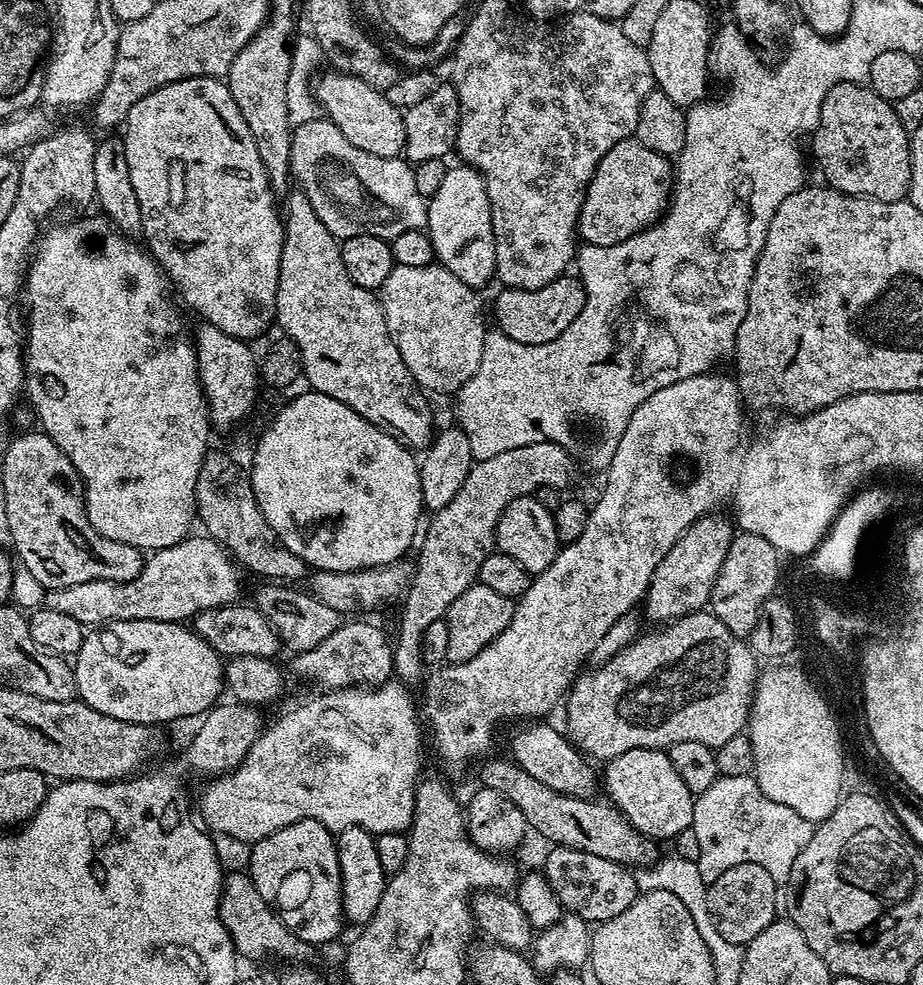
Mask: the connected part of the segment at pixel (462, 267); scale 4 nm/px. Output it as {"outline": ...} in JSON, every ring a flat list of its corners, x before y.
{"outline":[[449,167,438,194,427,201,428,227,432,250,438,264,460,279,466,286,480,290,496,275,494,230,490,214,490,198,486,194,484,177,475,168]]}

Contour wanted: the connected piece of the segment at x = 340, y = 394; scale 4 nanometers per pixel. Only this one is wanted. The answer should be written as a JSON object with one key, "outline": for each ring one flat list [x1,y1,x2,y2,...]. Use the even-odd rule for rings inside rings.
{"outline":[[292,190,292,191,289,191,289,193,288,193,288,195,287,195,287,197,286,197,286,203,288,203,288,212,287,212,287,208,286,208,286,219,285,219,285,220,284,220,284,245,283,245,283,246,282,246,282,258,281,258,281,259,280,259,280,285,279,285,279,286,278,286,278,290,277,290,277,291,276,291,276,318,275,318,275,323,276,323,276,324,277,324,277,325,279,325,279,324,281,324,281,326,282,326,282,327,284,327,284,332,283,332,283,335,284,335,284,336,285,336,285,337,287,337,287,339,290,339,290,340,292,340,292,341,293,341,293,342,294,342,294,343,296,343,296,345,297,345,297,346,298,346,298,350,299,350,299,351,300,351,300,363,301,363,301,365,302,365,302,376,303,376,303,379,304,379,304,380,305,380,305,381,306,381,306,380,307,380,307,379,308,379,308,384,307,384,307,387,308,387,308,388,309,388,309,389,311,389,311,391,314,391,314,392,321,392,321,393,322,393,322,394,326,394,326,395,327,395,327,396,329,396,329,397,330,397,330,398,338,398,338,402,342,402,342,403,343,403,343,404,345,404,345,405,346,405,346,406,350,406,350,410,354,410,354,411,355,411,355,412,357,412,357,413,358,413,358,414,362,414,362,418,366,418,366,419,367,419,367,420,368,420,368,421,370,421,370,423,371,423,371,424,373,424,373,423,374,423,374,421,375,421,375,420,380,420,380,418,382,418,382,420,388,420,388,422,396,422,396,426,400,426,400,430,402,430,402,432,404,432,404,434,406,434,406,436,408,436,408,438,410,438,410,440,412,440,412,442,416,442,416,450,424,450,424,449,427,449,427,447,428,447,428,445,429,445,429,444,431,444,431,443,432,443,432,441,433,441,433,439,434,439,434,424,426,424,426,420,424,420,424,418,422,418,422,416,414,416,414,420,396,420,396,418,394,418,394,414,396,414,396,412,398,412,398,410,400,410,400,412,402,412,402,408,404,408,404,406,402,406,402,400,404,400,404,392,402,392,402,390,404,390,404,388,406,388,406,382,408,382,408,379,409,379,409,378,411,378,411,377,412,377,412,374,411,374,411,372,410,372,410,370,408,370,408,369,407,369,407,366,406,366,406,362,404,362,404,361,403,361,403,358,402,358,402,355,400,355,400,354,399,354,399,350,398,350,398,346,397,346,397,345,396,345,396,344,395,344,395,343,394,343,394,342,393,342,393,341,392,341,392,338,391,338,391,334,390,334,390,330,389,330,389,329,388,329,388,328,387,328,387,322,386,322,386,318,385,318,385,317,384,317,384,312,383,312,383,306,382,306,382,304,381,304,381,301,380,301,380,300,379,300,379,299,378,299,378,296,377,296,377,293,376,293,376,292,375,292,375,291,372,291,372,290,369,290,369,289,366,289,366,288,363,288,363,287,362,287,362,286,358,286,358,285,357,285,357,284,356,284,356,283,355,283,355,282,354,282,354,278,350,278,350,274,346,274,346,266,342,266,342,254,341,254,341,253,340,253,340,246,341,246,341,241,340,241,340,240,339,240,339,239,338,239,338,237,336,237,336,236,335,236,335,235,334,235,334,234,330,234,330,230,326,230,326,226,322,226,322,218,318,218,318,214,314,214,314,206,310,206,310,198,306,198,306,194,305,194,305,193,304,193,304,192,302,192,302,191,299,191,299,190],[392,382,394,382,394,384,396,384,396,386,398,386,398,390,400,390,400,386,402,386,402,390,400,390,400,392,398,392,398,394,394,394,394,392,390,392,390,386,392,386]]}

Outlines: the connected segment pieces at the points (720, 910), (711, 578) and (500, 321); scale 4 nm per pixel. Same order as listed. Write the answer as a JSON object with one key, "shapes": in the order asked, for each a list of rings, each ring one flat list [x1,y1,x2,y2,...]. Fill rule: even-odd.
{"shapes":[[[742,862,738,866,730,866,726,874,718,874,718,878,707,885,706,892,709,917,715,929,728,942,747,946,778,918,776,888,778,882,754,862]],[[705,514,685,530,676,545,668,551,668,559,662,561,648,583,648,590,642,608,643,615,659,622,671,622,691,612,709,607,712,587,720,572,722,562,734,542,731,519,719,520,713,514]],[[572,274,559,276,541,288,504,288,496,296,495,325,523,344,545,344,558,338,558,334,582,314,585,302,584,283]]]}

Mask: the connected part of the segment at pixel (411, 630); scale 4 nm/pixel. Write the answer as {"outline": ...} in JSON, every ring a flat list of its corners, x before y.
{"outline":[[544,441,518,446,514,450,502,450,502,454,494,454,494,458,477,460,470,474,466,474,462,490,458,490,446,506,431,513,432,521,428,529,426,524,419,541,420,557,416,560,416,573,411,573,403,597,400,630,396,636,394,634,392,666,401,681,419,681,425,675,426,665,420,654,422,634,430,622,447,617,448,607,454,598,458,598,458,594,477,583,482,562,496,548,496,527,506,506,520,496,533,495,539,484,545,484,548,488,564,488,571,482,572,456,568,450,565,445]]}

